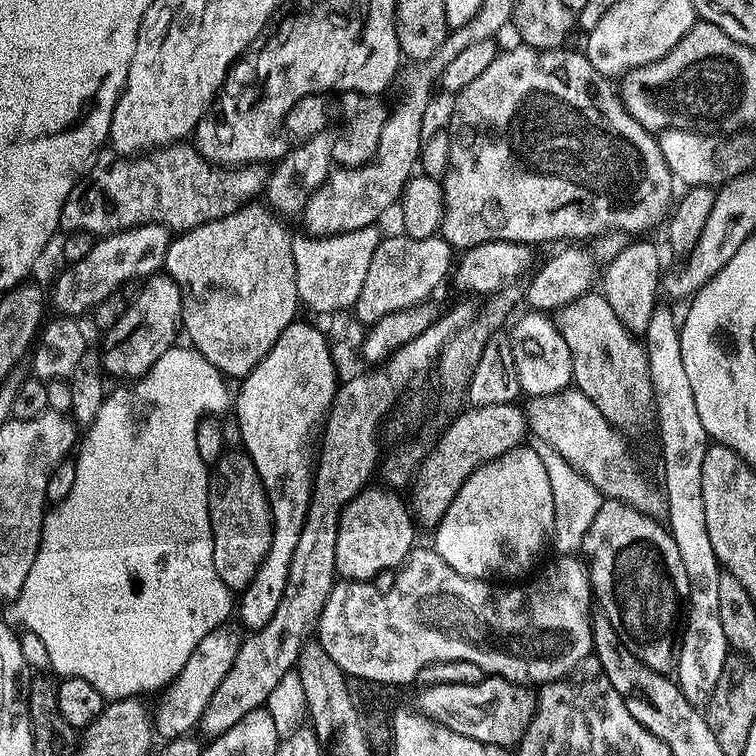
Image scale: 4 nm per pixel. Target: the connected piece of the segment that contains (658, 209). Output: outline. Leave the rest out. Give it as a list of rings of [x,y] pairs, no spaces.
[[[515,46],[509,52],[500,50],[493,62],[479,74],[468,86],[460,92],[455,93],[452,104],[452,117],[448,120],[446,131],[450,138],[450,158],[448,159],[448,168],[444,171],[442,183],[444,185],[444,217],[440,223],[439,235],[443,236],[444,241],[450,245],[453,250],[463,250],[473,248],[482,242],[490,242],[491,240],[505,240],[506,242],[514,242],[515,244],[527,244],[529,246],[537,246],[536,244],[548,244],[551,240],[564,240],[560,242],[582,242],[578,240],[588,240],[591,236],[600,236],[603,232],[640,232],[636,234],[644,234],[651,224],[656,224],[665,219],[666,213],[669,211],[670,205],[673,203],[672,184],[674,185],[674,177],[671,170],[666,166],[666,158],[662,154],[657,137],[653,133],[646,131],[638,121],[632,117],[624,108],[624,103],[619,98],[617,89],[614,87],[613,81],[609,77],[604,76],[598,70],[594,70],[594,66],[590,66],[587,55],[583,51],[571,52],[568,46],[563,48],[529,48],[527,46]]]

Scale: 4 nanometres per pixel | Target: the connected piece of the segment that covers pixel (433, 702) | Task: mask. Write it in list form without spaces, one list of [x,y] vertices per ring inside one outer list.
[[[494,675],[472,686],[439,684],[425,687],[423,692],[420,708],[425,716],[483,745],[515,747],[529,728],[536,710],[537,695],[529,685],[512,683]]]

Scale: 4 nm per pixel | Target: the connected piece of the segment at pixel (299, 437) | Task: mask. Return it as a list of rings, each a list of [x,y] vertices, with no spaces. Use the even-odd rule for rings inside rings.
[[[293,322],[282,330],[278,342],[254,366],[251,374],[239,381],[240,393],[234,396],[234,413],[241,426],[241,442],[243,451],[254,462],[258,476],[264,484],[268,495],[268,505],[272,511],[272,541],[268,555],[260,562],[254,578],[242,589],[238,596],[238,616],[248,627],[255,630],[266,626],[270,618],[274,618],[274,610],[278,610],[278,602],[282,602],[282,594],[286,590],[286,582],[290,574],[290,558],[294,554],[294,546],[298,546],[298,538],[304,529],[308,507],[312,501],[313,469],[308,468],[308,435],[317,431],[318,425],[327,417],[332,400],[336,397],[338,387],[334,362],[331,361],[329,338],[312,324]]]

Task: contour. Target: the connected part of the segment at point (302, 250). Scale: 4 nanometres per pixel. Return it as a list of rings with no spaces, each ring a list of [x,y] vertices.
[[[376,226],[359,228],[337,236],[293,235],[292,253],[300,304],[313,308],[316,312],[326,312],[325,314],[351,309],[358,294],[362,294],[362,282],[366,282],[370,258],[374,258],[374,250],[380,245],[382,232],[378,229]]]

